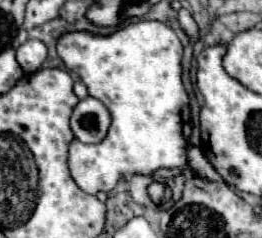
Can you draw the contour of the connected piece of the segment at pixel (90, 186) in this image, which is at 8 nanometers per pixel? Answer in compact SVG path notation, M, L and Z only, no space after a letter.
M135 21L111 33L97 35L91 31L71 31L57 39L57 53L65 67L81 77L89 95L99 99L111 113L111 127L101 143L85 145L75 139L69 147L69 171L75 183L89 195L113 191L117 181L131 175L151 175L157 169L183 169L187 165L187 137L183 129L183 111L189 111L189 97L181 81L183 45L177 33L161 21Z

